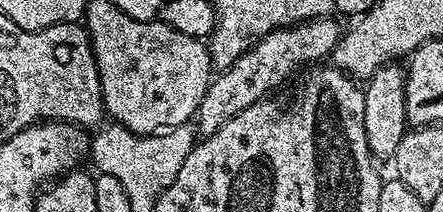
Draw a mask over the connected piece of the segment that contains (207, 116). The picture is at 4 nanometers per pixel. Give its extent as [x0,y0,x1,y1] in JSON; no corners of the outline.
[197,18,341,138]

